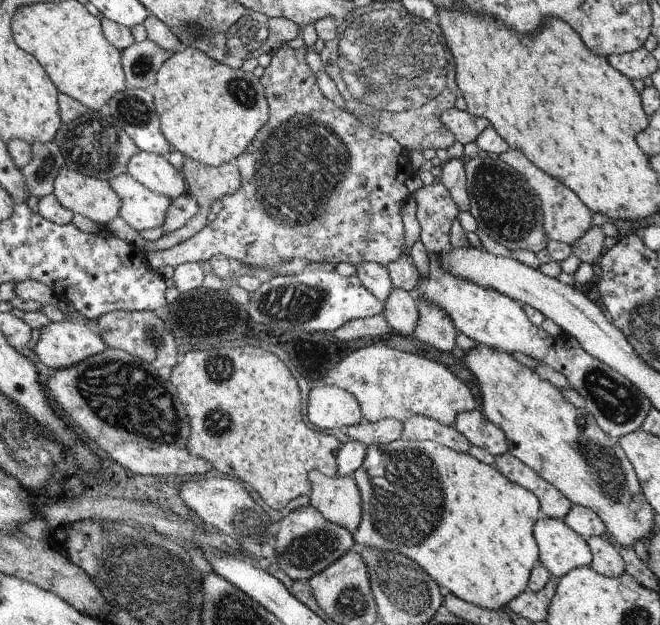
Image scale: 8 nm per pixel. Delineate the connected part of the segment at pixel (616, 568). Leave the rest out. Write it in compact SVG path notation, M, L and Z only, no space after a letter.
M591 536L586 539L592 551L590 566L601 575L617 577L625 573L624 560L619 549L608 536Z

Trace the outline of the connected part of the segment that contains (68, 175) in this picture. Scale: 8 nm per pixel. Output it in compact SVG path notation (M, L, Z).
M66 166L58 171L53 182L52 193L64 208L71 210L74 214L87 216L90 220L100 223L101 227L107 226L113 218L116 218L122 208L122 199L114 192L109 181L86 176L76 170L70 170Z

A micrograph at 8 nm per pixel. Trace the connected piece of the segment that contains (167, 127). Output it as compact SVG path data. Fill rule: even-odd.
M183 47L162 64L151 93L154 95L155 110L162 120L163 133L172 144L172 150L180 150L185 157L215 167L235 162L269 117L265 88L258 77L243 69L230 68L194 47Z

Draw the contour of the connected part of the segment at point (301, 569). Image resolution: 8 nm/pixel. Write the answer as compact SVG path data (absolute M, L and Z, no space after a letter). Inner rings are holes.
M312 505L300 507L279 520L280 531L276 534L274 548L278 564L291 580L309 580L327 566L343 557L350 549L357 548L353 534L334 524Z

